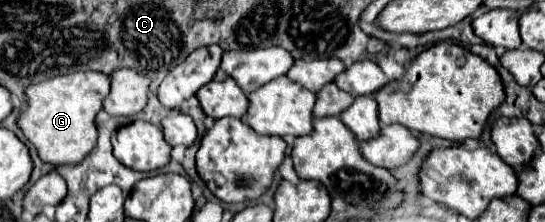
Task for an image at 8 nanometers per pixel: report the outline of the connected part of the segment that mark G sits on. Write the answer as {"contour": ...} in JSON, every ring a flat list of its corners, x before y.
{"contour":[[76,71,72,75,58,75,26,87,28,107,16,119,24,137,36,147,42,161,52,165,80,163,88,151,96,147,94,117,102,109,104,97,110,93,108,75,96,71]]}

